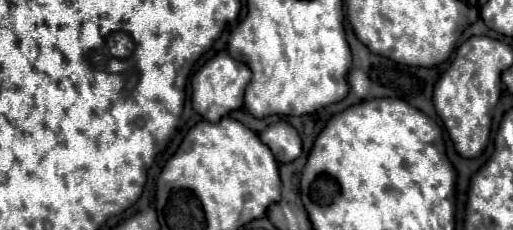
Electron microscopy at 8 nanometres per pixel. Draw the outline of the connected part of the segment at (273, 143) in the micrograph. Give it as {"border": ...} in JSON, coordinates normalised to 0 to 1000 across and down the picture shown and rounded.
{"border":[[[542,526],[522,543],[511,578],[507,604],[515,630],[526,639],[526,657],[534,665],[542,709],[561,709],[585,683],[589,665],[589,622],[585,622],[585,587],[581,570],[558,535],[558,526]]]}

